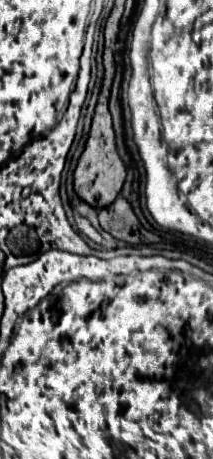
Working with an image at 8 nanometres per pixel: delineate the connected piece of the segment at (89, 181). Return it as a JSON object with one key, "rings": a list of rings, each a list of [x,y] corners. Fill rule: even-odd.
{"rings":[[[103,87],[103,91],[100,89],[99,101],[97,101],[97,107],[95,107],[95,117],[93,117],[93,125],[91,125],[91,135],[87,139],[87,145],[85,145],[85,151],[81,153],[79,157],[79,163],[75,167],[75,193],[91,207],[95,209],[103,209],[103,207],[109,207],[115,197],[119,195],[121,187],[123,187],[123,181],[125,181],[125,165],[117,153],[117,147],[115,147],[115,133],[113,133],[113,125],[111,125],[111,115],[109,115],[109,107],[107,107],[107,101],[109,101],[109,89],[111,87]]]}

